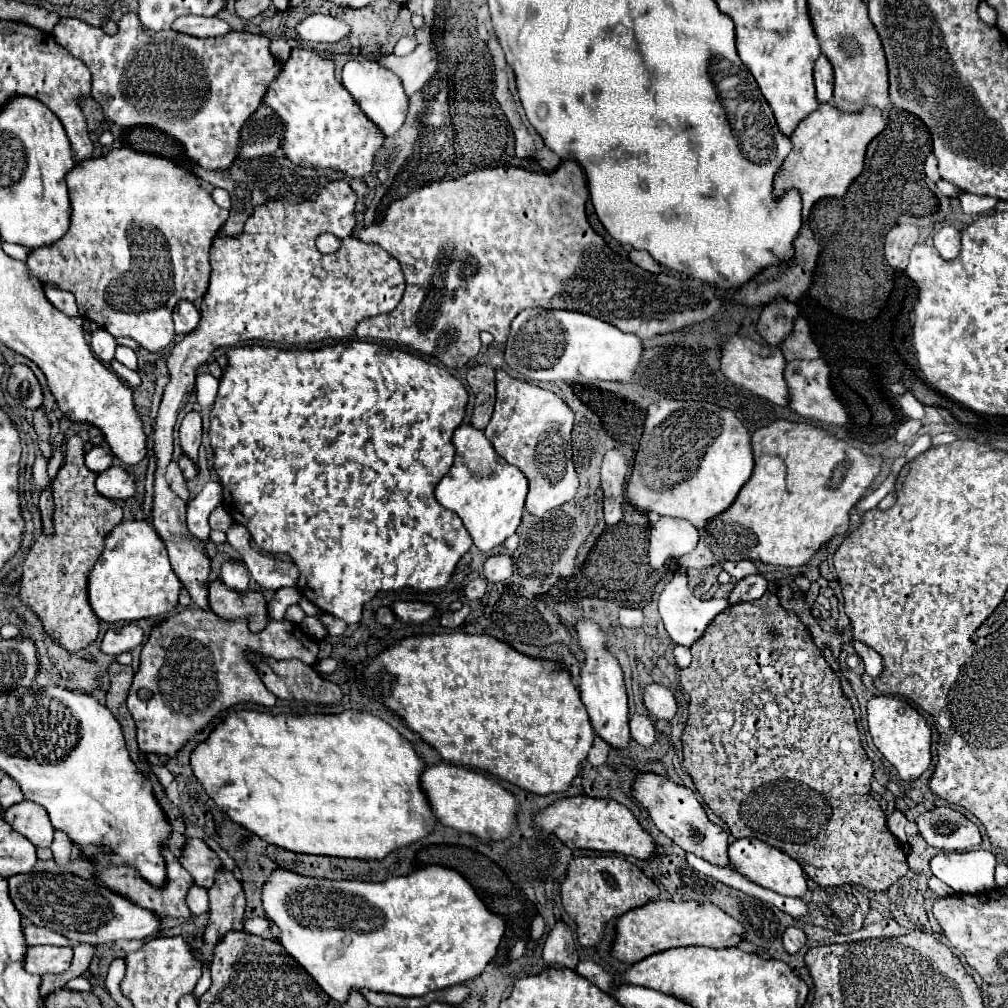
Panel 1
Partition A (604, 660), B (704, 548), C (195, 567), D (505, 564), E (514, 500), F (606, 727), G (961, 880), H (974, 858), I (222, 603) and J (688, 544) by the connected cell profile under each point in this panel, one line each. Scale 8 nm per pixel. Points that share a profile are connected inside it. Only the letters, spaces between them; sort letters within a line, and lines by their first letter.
A F
B
C
D
E
G H
I
J

